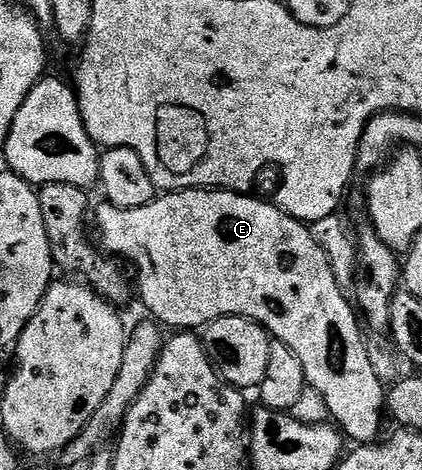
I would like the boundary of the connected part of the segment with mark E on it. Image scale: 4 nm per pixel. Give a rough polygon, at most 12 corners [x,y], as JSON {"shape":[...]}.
{"shape":[[212,188],[93,209],[156,319],[255,320],[330,420],[388,392],[313,231]]}

